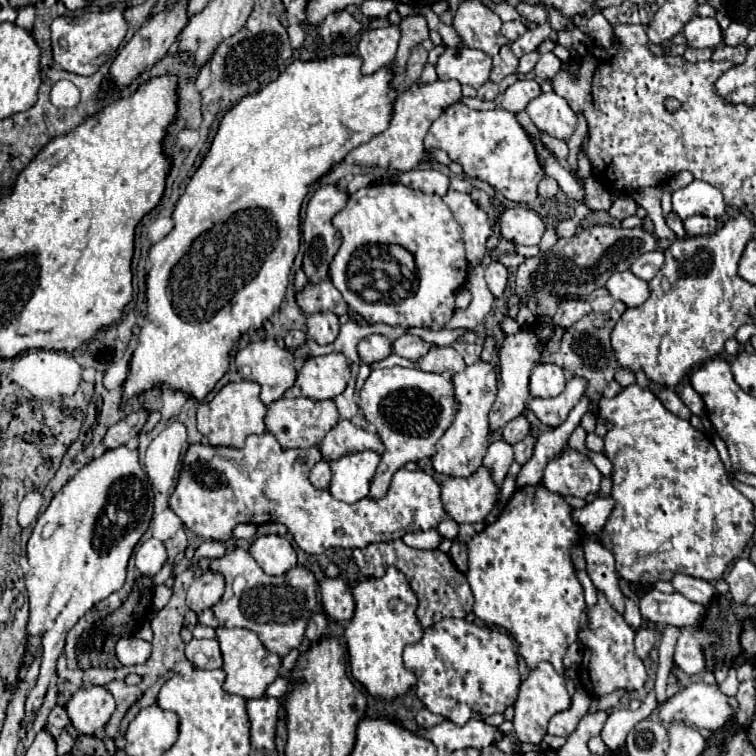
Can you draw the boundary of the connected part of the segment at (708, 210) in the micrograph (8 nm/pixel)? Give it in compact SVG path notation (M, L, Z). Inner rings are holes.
M694 179L690 185L672 193L672 211L684 221L692 215L720 217L726 209L720 189L706 181Z

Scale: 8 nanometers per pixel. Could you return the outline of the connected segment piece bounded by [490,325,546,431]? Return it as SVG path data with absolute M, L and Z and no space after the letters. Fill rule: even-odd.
M524 325L520 327L518 333L506 335L500 349L498 349L498 367L500 367L500 385L498 385L498 395L496 401L490 409L490 429L502 429L508 421L514 417L522 415L526 409L526 401L530 397L528 389L528 379L532 369L540 363L542 353L546 351L546 343L540 339L536 325Z

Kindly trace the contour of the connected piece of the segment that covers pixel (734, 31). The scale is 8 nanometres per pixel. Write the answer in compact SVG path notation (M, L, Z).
M732 21L732 23L728 25L728 29L724 31L724 43L726 43L726 45L732 45L732 47L734 47L734 45L740 45L740 43L744 43L746 35L748 35L748 27L742 25L742 23Z

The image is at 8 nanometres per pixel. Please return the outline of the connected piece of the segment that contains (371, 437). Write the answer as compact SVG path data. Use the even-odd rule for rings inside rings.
M340 419L322 439L320 451L326 461L330 461L330 459L334 461L334 459L340 459L348 453L358 453L358 451L382 453L384 445L380 443L378 435L354 427L348 419Z

